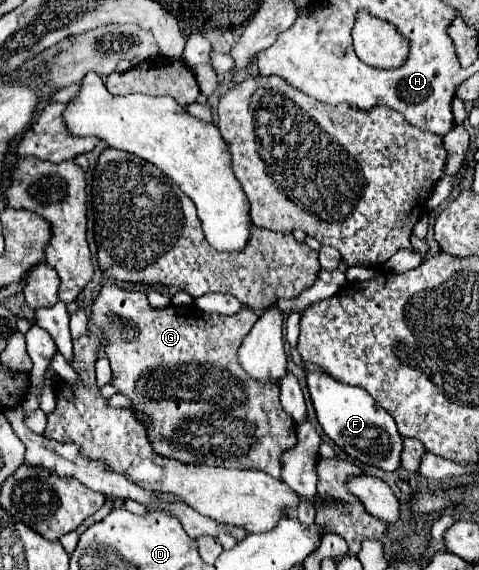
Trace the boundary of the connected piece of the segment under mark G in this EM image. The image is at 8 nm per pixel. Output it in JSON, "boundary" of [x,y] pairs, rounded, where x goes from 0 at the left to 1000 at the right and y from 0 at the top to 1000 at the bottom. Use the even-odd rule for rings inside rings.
{"boundary":[[[228,495],[211,505],[194,533],[194,561],[207,575],[215,572],[223,593],[219,618],[236,646],[236,674],[248,681],[253,691],[269,695],[299,726],[319,733],[319,747],[307,751],[307,765],[328,796],[365,804],[382,814],[432,814],[511,825],[537,821],[574,839],[587,839],[587,796],[620,779],[612,733],[595,726],[582,705],[578,674],[570,677],[566,670],[537,670],[532,663],[520,663],[511,649],[503,649],[503,639],[495,639],[495,614],[537,558],[541,554],[516,539],[484,554],[424,549],[407,537],[349,537],[336,544],[319,544],[303,512],[265,512]],[[228,547],[282,565],[294,579],[290,589],[273,600],[257,596],[253,579],[223,561],[219,551]]]}

